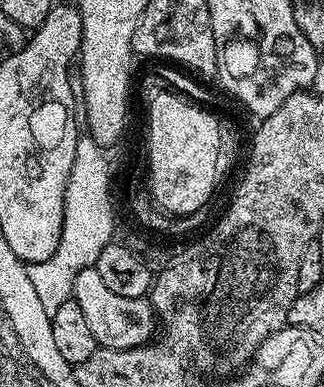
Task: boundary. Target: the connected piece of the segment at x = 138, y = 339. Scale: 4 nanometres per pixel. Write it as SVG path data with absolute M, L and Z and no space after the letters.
M86 266L76 274L72 298L78 308L82 308L82 316L86 316L90 332L94 332L97 347L105 350L125 350L135 346L147 346L157 333L158 315L151 301L147 297L131 298L110 292L110 288L102 284L102 276L98 276L95 266Z

